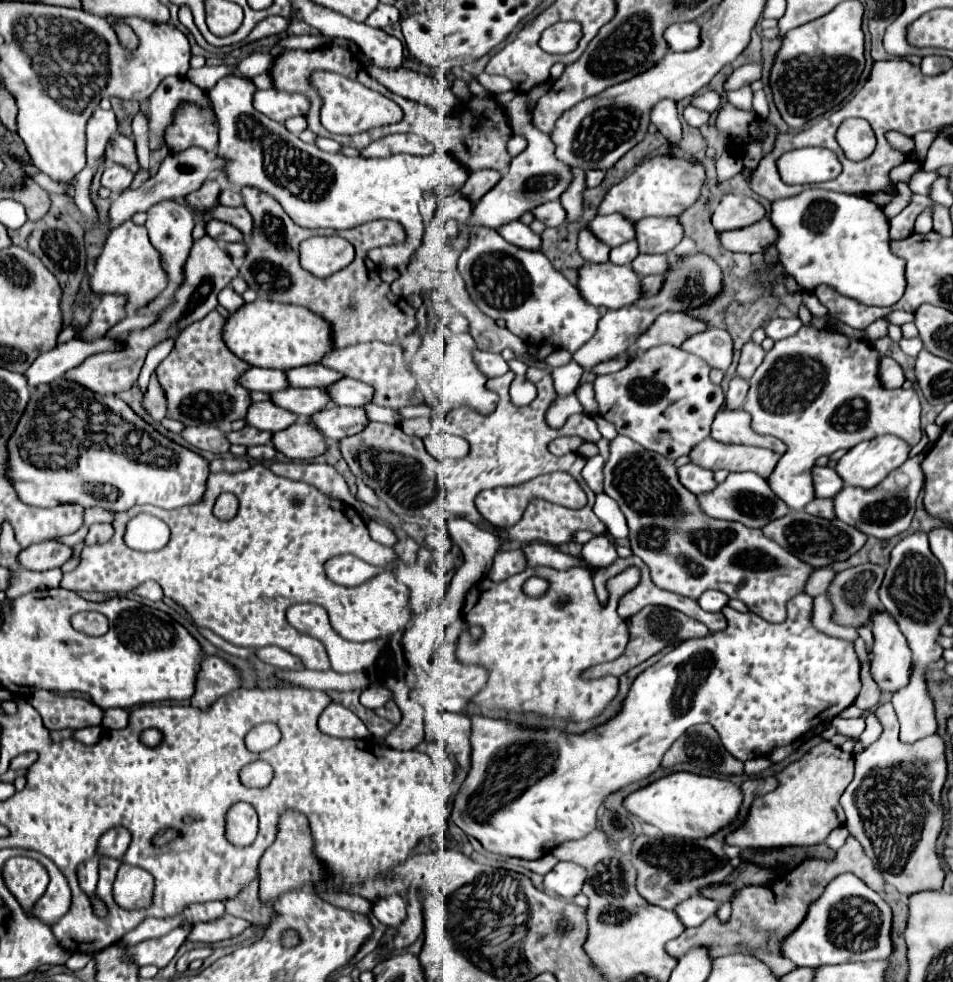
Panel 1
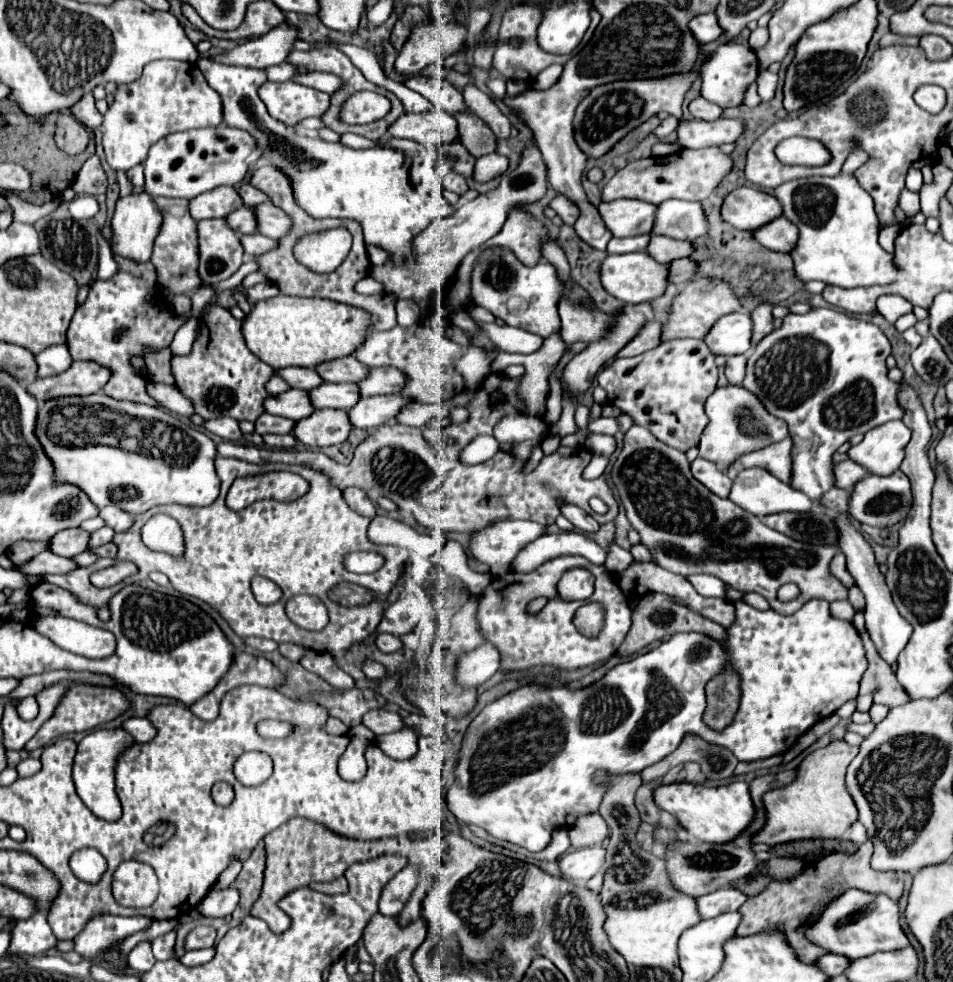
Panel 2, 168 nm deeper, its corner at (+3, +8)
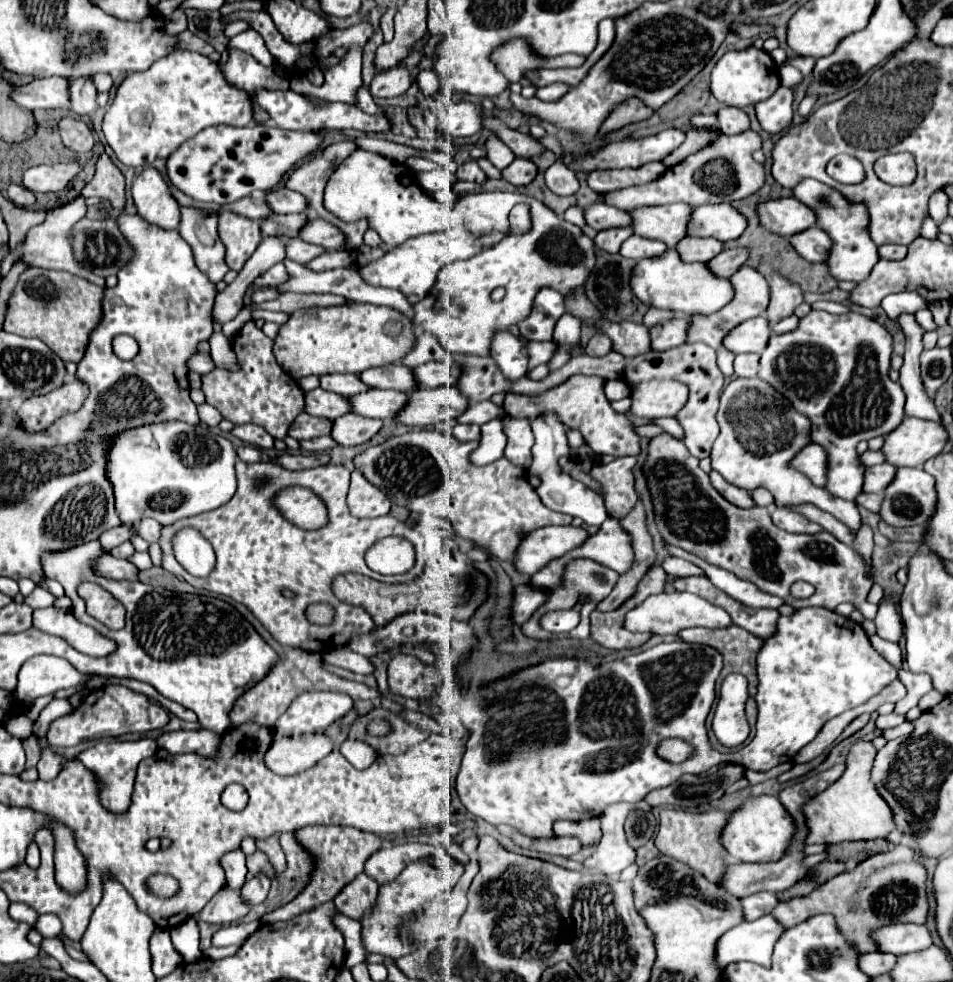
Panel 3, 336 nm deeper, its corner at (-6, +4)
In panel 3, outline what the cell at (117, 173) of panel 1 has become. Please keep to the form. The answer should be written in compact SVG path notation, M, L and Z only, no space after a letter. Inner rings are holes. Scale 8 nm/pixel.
M175 50L173 54L157 60L153 68L145 72L133 72L123 80L115 100L109 104L107 114L103 118L103 134L107 138L107 144L113 148L115 156L125 166L147 168L157 158L167 158L181 142L189 140L191 136L195 136L207 126L213 126L213 124L245 126L249 122L251 122L251 104L247 94L227 84L219 66L213 60L197 52Z

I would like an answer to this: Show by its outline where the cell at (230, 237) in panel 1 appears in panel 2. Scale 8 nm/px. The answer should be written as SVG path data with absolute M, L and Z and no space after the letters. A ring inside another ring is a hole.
M242 206L238 208L236 212L232 212L232 216L226 216L228 224L238 230L240 228L240 234L254 234L258 230L258 220L256 220L256 214L252 212L252 208L248 206Z

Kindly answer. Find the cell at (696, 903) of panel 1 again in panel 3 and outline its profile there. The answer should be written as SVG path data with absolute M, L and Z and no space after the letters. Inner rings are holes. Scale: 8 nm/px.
M759 892L753 896L741 898L741 908L743 908L743 918L745 920L755 920L757 916L769 914L777 906L777 898L771 892Z

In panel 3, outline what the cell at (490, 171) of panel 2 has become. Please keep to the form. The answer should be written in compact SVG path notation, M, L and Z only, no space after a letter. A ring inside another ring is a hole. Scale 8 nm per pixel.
M515 158L505 170L501 170L501 174L503 174L503 180L515 186L525 186L535 178L537 166L527 158Z

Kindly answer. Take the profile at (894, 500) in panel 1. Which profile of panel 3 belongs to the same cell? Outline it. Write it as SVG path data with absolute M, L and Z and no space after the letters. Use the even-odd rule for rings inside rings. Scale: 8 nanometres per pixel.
M899 468L893 484L885 488L879 516L889 526L925 524L935 506L935 480L923 468Z

